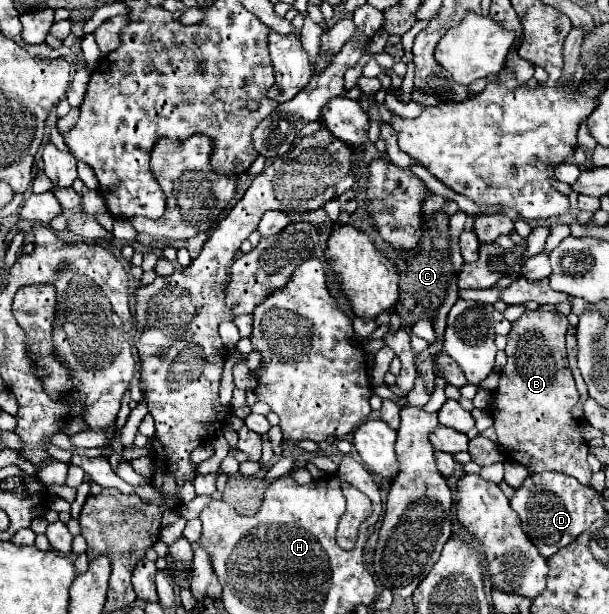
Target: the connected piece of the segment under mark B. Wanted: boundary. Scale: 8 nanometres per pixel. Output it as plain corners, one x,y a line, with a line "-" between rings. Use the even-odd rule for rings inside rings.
526,310
506,336
508,362
500,374
500,386
492,400
492,418
498,444
512,460
528,468
530,474
554,470
590,484
592,470
586,462
588,444
580,434
570,410
578,402
578,390
568,368
566,332
568,318
550,310

